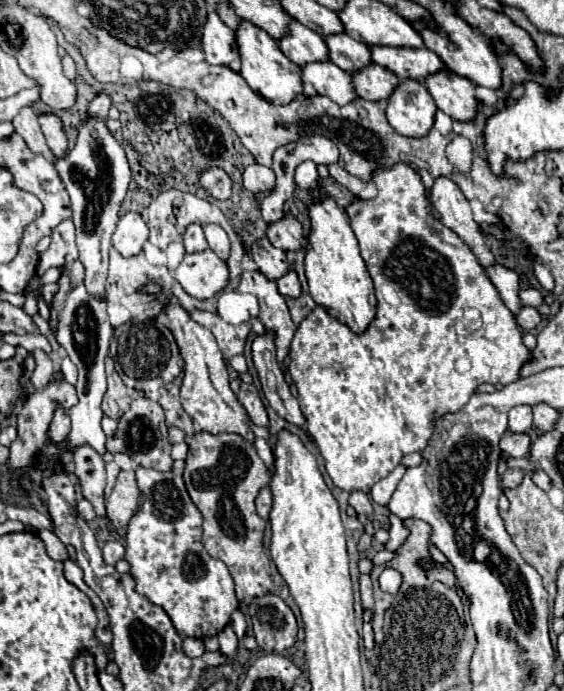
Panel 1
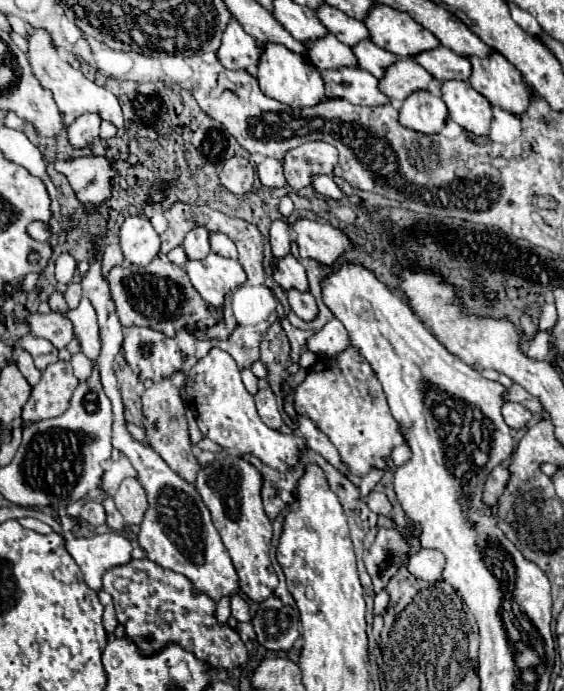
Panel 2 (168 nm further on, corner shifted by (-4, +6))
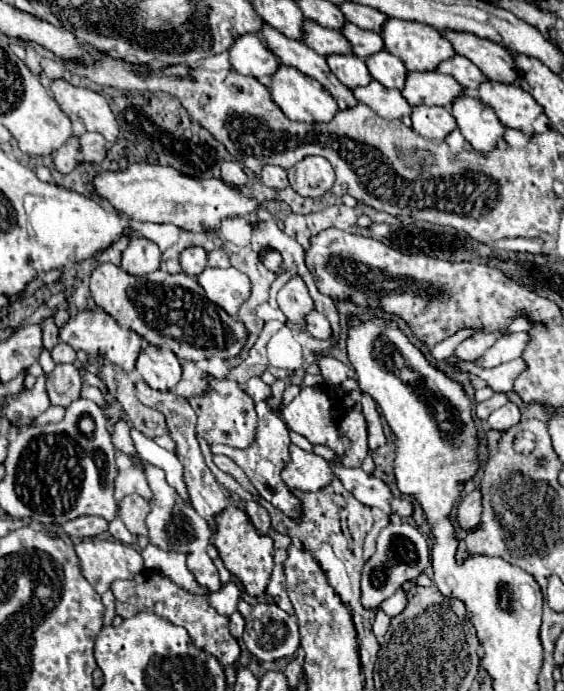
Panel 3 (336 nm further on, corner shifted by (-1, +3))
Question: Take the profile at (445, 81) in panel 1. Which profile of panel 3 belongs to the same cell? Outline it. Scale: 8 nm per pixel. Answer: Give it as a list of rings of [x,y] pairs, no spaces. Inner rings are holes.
[[[463,93],[451,103],[451,113],[457,121],[457,129],[473,149],[491,151],[501,141],[503,125],[497,119],[495,111],[483,101]]]

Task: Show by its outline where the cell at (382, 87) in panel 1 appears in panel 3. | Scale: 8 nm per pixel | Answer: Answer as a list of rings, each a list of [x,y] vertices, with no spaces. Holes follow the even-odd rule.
[[[411,71],[407,73],[405,85],[401,89],[409,105],[443,105],[449,107],[451,101],[463,93],[461,85],[437,71]]]

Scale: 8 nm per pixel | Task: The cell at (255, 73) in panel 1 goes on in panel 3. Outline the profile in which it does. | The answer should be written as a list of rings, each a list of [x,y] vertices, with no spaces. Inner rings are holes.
[[[281,65],[275,75],[271,77],[271,99],[279,105],[279,109],[293,121],[307,121],[307,123],[321,123],[321,121],[331,121],[333,115],[339,111],[335,99],[331,93],[321,85],[315,83],[315,79],[303,75],[301,71],[295,71],[295,67]]]

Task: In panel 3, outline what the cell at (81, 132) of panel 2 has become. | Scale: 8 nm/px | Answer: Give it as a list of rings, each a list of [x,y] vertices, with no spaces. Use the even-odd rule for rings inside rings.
[[[73,135],[59,151],[55,151],[53,153],[53,161],[55,161],[55,167],[57,167],[57,171],[61,171],[61,173],[69,173],[69,171],[73,171],[75,169],[75,165],[77,165],[77,161],[75,161],[75,157],[81,153],[81,147],[79,147],[79,137],[77,135]]]

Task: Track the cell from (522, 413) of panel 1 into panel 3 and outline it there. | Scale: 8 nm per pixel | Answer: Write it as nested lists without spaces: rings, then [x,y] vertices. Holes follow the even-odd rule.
[[[507,403],[505,407],[493,411],[493,413],[489,415],[487,423],[489,423],[491,429],[497,429],[497,431],[503,433],[503,431],[515,427],[515,425],[519,423],[519,419],[521,419],[521,415],[519,415],[519,407],[517,407],[515,403]]]

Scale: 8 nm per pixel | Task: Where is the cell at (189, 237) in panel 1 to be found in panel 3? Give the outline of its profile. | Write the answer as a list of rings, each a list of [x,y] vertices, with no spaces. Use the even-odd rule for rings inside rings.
[[[187,247],[181,251],[179,261],[187,275],[199,275],[207,265],[207,251],[203,251],[203,247]]]

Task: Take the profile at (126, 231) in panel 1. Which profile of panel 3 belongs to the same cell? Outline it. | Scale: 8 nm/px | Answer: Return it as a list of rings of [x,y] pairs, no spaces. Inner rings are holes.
[[[131,235],[129,243],[123,251],[123,259],[121,259],[121,267],[129,273],[129,275],[147,275],[155,269],[159,269],[161,263],[161,251],[157,247],[157,243],[153,243],[151,239],[143,237],[143,235]]]

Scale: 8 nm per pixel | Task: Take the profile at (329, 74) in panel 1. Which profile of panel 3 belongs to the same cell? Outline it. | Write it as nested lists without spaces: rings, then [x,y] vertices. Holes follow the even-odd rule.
[[[371,81],[367,87],[355,87],[351,91],[359,103],[371,107],[379,117],[403,119],[411,115],[411,105],[399,89],[387,89],[379,81]]]

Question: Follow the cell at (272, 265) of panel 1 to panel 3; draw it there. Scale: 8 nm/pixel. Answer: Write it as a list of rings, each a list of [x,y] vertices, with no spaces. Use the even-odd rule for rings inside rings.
[[[293,275],[289,283],[277,293],[277,303],[291,323],[305,327],[305,315],[313,309],[313,299],[309,297],[309,291],[299,275]]]

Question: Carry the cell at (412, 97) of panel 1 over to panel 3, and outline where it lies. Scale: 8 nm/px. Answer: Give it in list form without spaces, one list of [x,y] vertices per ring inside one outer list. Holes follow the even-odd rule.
[[[417,105],[411,111],[413,131],[427,139],[445,139],[455,129],[455,119],[447,107],[427,107]]]

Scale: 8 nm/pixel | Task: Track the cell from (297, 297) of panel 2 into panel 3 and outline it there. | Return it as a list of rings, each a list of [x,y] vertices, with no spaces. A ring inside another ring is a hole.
[[[309,311],[307,313],[307,333],[311,333],[313,337],[319,337],[319,339],[329,339],[331,337],[331,327],[329,327],[329,321],[325,319],[323,313],[319,311]]]

